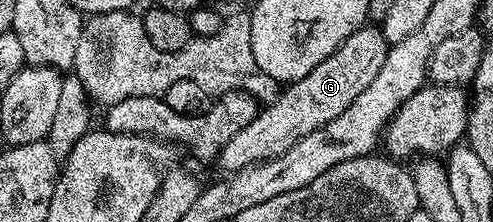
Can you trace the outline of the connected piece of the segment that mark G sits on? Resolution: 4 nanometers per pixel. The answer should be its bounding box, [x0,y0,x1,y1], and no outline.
[220,24,386,172]

